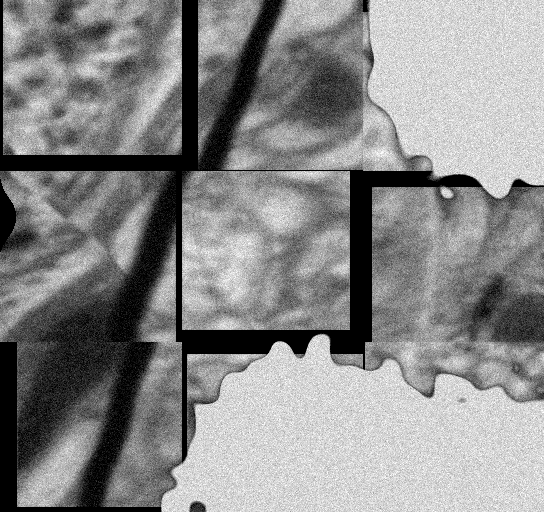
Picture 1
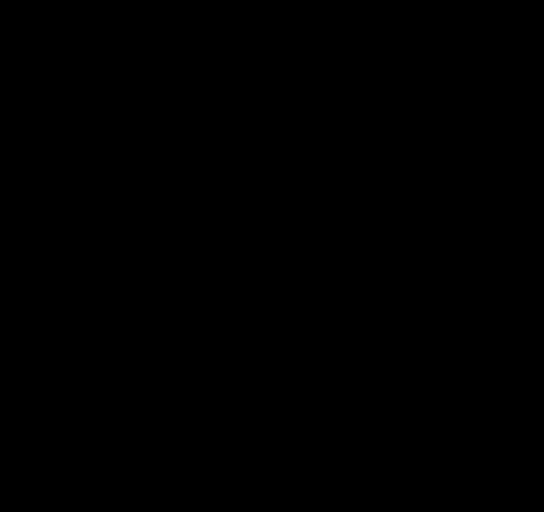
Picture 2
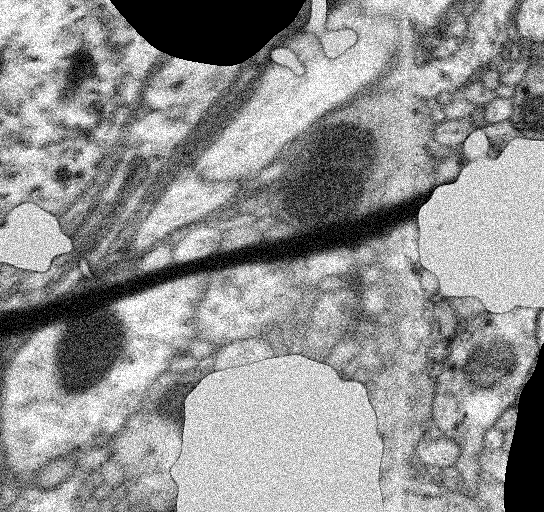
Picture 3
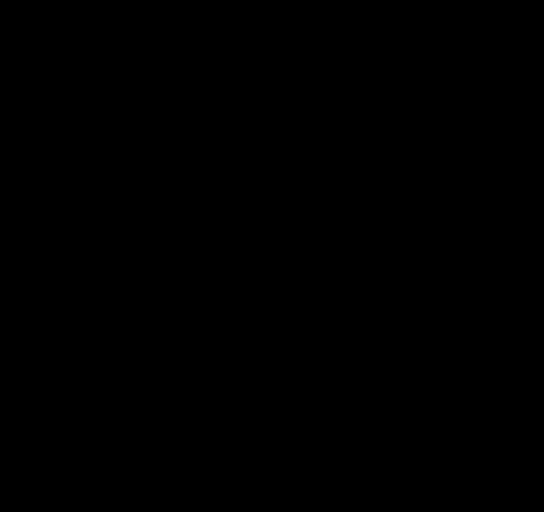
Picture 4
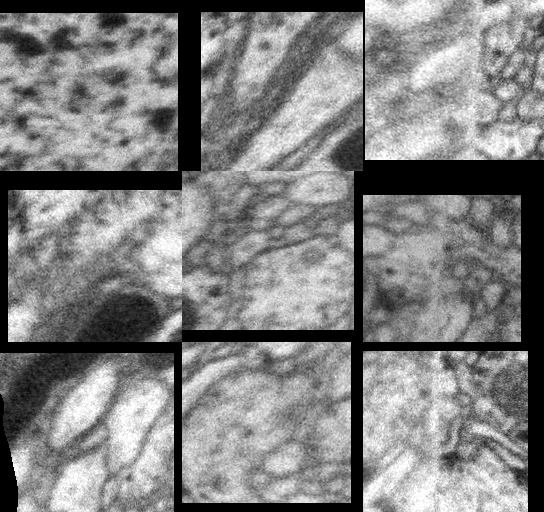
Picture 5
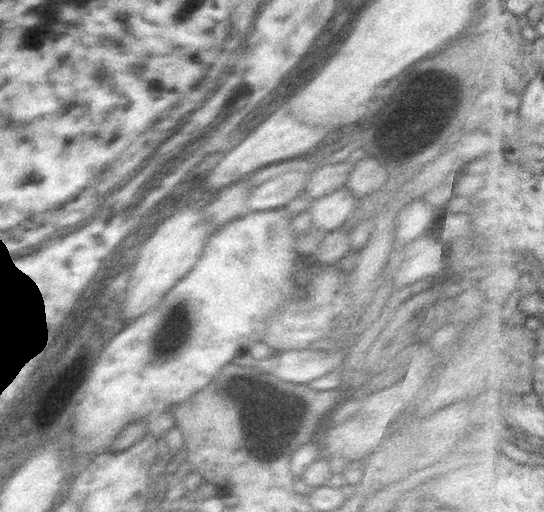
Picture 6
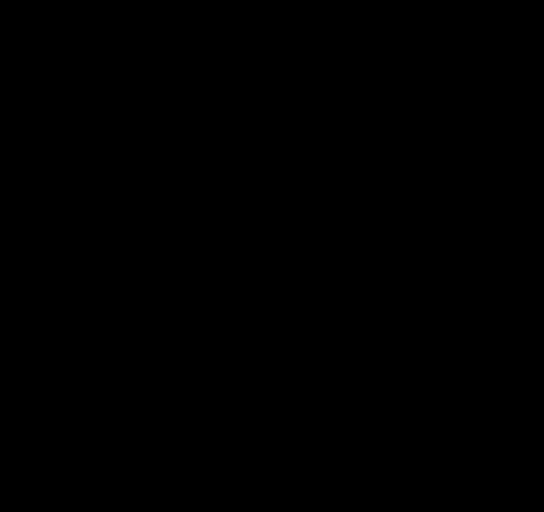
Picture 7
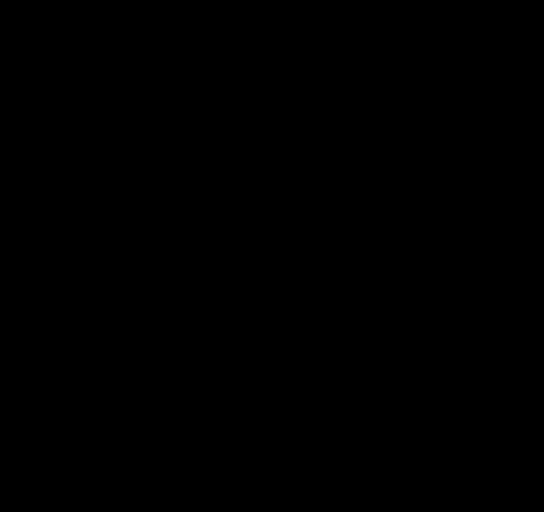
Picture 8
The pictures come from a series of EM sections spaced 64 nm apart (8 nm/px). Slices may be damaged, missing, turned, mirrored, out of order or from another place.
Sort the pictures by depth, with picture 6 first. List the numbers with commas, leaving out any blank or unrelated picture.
6, 3, 1, 5

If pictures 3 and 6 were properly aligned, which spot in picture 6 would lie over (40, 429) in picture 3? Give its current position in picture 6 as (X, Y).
(121, 396)

